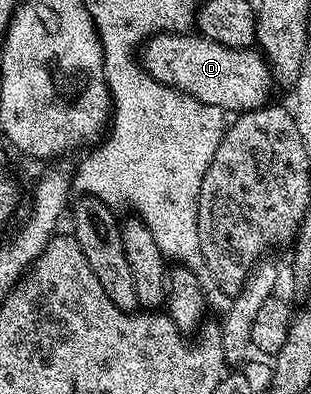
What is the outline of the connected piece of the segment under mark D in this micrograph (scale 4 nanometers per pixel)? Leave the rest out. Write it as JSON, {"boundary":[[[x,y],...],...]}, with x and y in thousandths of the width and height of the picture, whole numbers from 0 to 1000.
{"boundary":[[[643,84],[621,89],[492,89],[476,91],[463,112],[466,132],[447,140],[447,157],[498,206],[585,231],[614,251],[637,251],[666,266],[691,266],[727,287],[772,287],[814,282],[826,272],[849,272],[868,259],[865,228],[884,221],[878,183],[865,178],[852,142],[820,124],[778,124],[704,114],[691,104],[659,96]]]}

